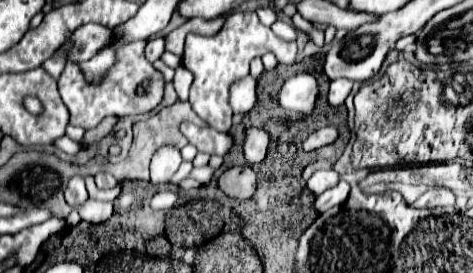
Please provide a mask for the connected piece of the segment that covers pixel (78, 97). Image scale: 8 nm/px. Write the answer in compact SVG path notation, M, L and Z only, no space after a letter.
M133 41L125 47L121 47L115 69L111 69L111 73L107 73L107 77L99 85L91 85L89 81L85 81L79 62L68 62L57 86L60 97L69 111L71 125L79 125L83 129L93 129L107 115L127 117L127 115L147 113L161 103L163 85L165 85L163 75L145 59L143 49L145 49L145 41Z

